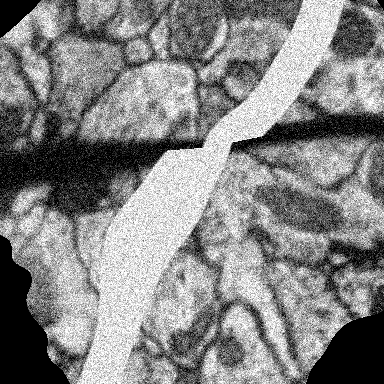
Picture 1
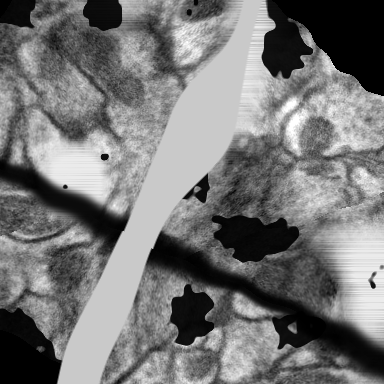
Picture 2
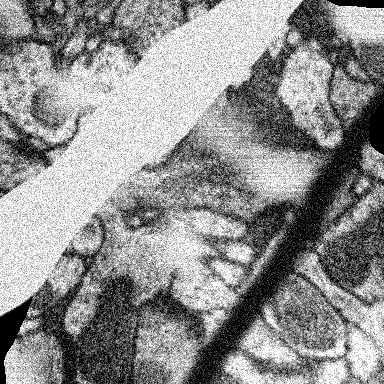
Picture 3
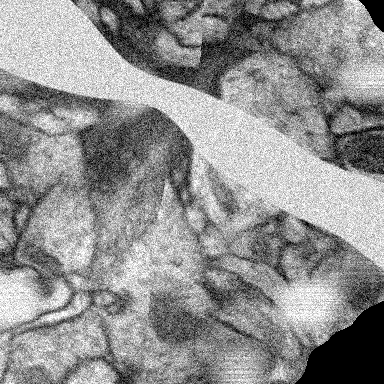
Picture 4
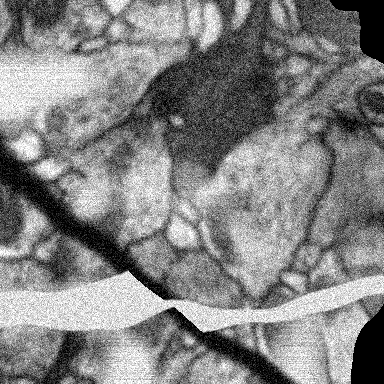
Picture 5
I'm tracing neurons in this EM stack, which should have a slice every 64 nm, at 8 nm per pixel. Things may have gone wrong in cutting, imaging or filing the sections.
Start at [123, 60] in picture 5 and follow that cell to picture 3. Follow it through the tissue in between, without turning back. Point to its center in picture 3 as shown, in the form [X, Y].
[104, 78]

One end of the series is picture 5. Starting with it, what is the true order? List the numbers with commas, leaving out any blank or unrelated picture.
5, 1, 4, 2, 3

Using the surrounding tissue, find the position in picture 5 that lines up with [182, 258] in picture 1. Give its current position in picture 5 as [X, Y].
[116, 118]

